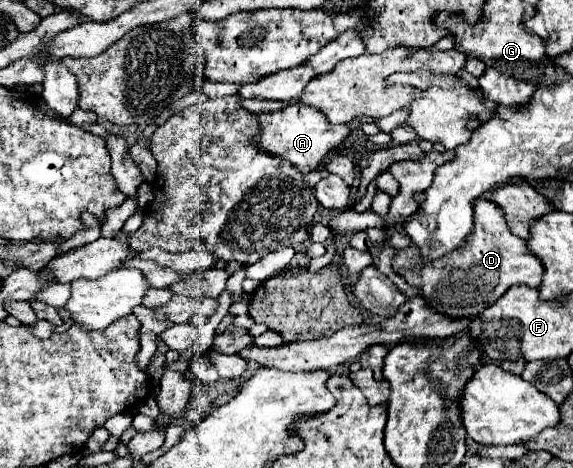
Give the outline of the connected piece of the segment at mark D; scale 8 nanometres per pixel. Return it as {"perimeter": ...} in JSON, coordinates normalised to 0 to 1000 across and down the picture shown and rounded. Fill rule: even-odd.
{"perimeter":[[[841,421],[827,425],[824,438],[827,489],[813,506],[810,524],[796,536],[757,558],[736,558],[729,528],[716,519],[709,532],[691,532],[691,545],[684,549],[684,575],[698,583],[712,609],[733,618],[733,630],[740,643],[747,643],[750,660],[785,682],[824,682],[869,643],[869,635],[894,609],[918,605],[925,613],[942,613],[942,592],[949,588],[942,558],[921,541],[914,511],[894,502],[890,489],[883,489],[876,464],[880,455],[873,455],[869,438],[859,438]]]}

